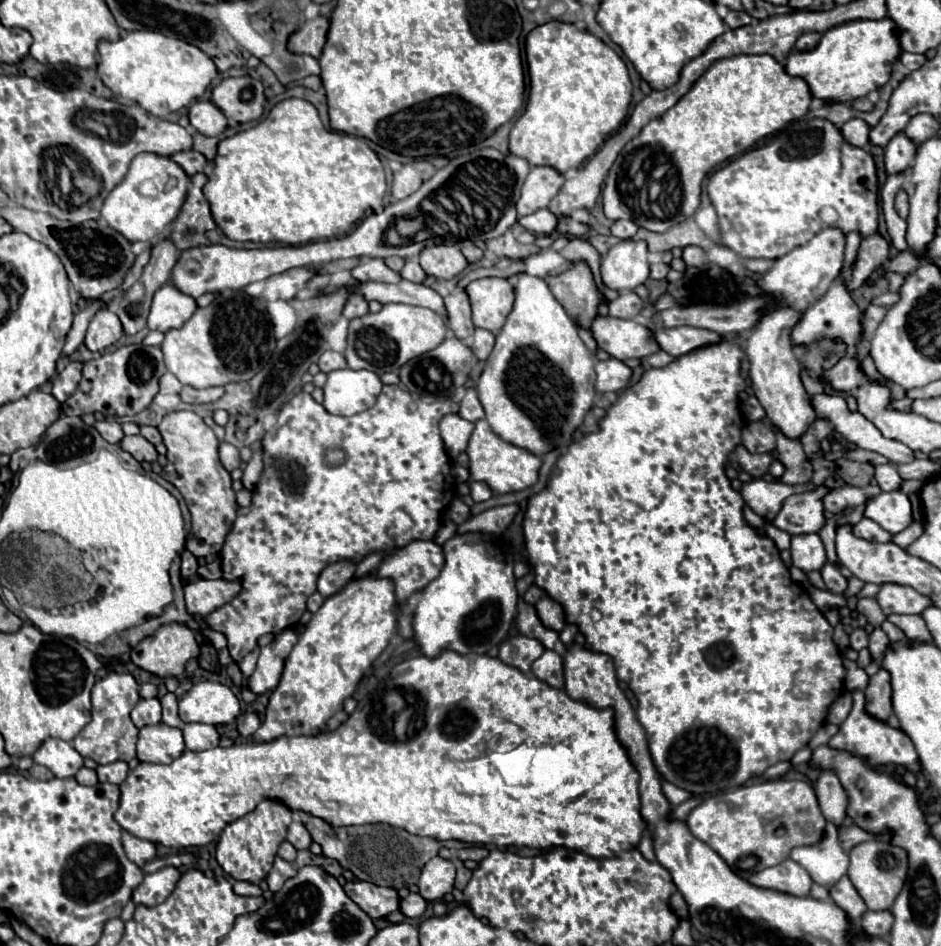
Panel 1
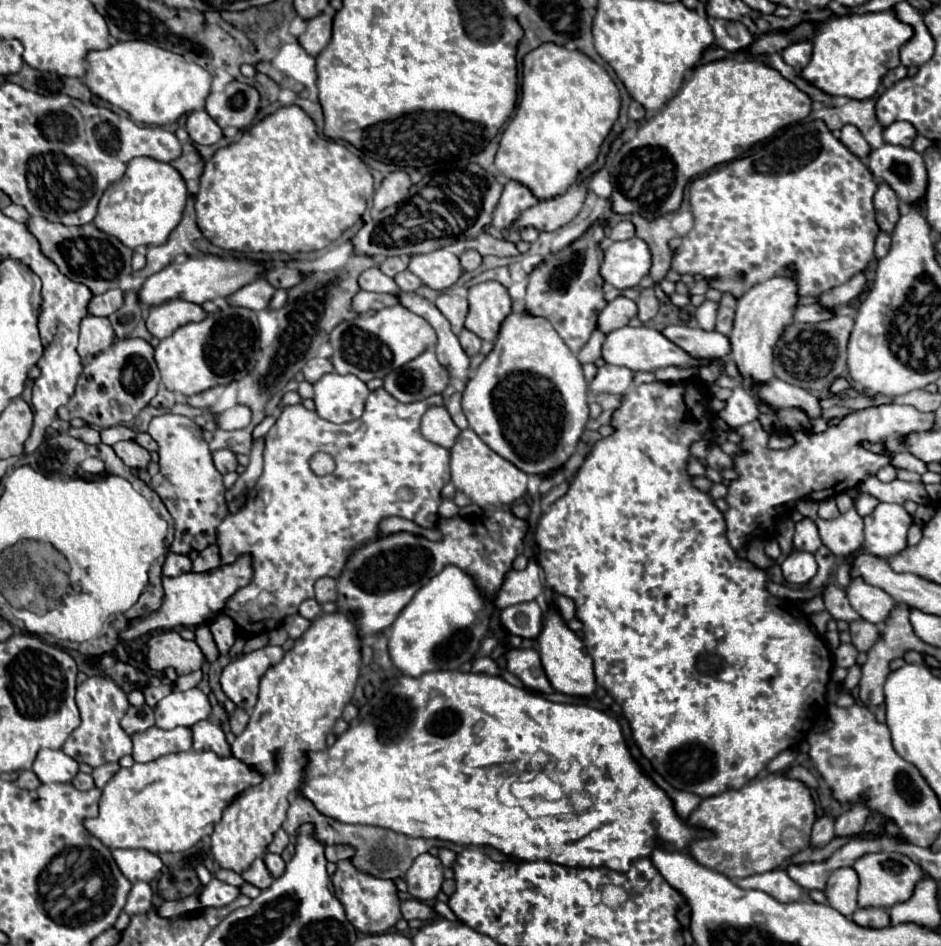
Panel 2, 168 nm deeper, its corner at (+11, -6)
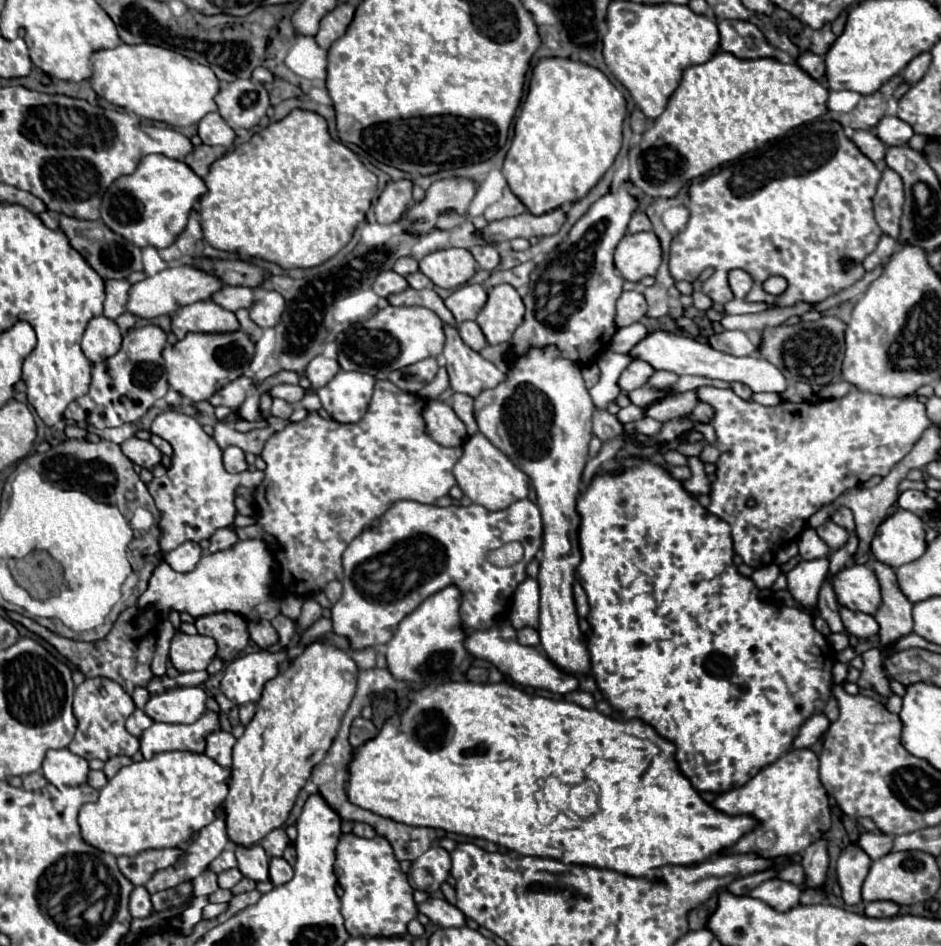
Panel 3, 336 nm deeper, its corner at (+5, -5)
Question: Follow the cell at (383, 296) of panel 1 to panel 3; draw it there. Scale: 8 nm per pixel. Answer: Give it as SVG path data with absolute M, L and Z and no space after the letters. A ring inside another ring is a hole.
M445 326L445 368L449 372L451 388L455 392L463 392L469 396L479 396L483 390L495 388L501 382L505 382L507 372L501 372L493 362L485 360L479 352L465 346L465 342L459 338L457 330L451 330L451 326Z

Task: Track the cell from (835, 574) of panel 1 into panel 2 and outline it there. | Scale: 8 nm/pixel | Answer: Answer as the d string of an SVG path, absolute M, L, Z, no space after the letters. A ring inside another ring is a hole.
M825 583L821 597L825 601L825 609L833 615L833 619L843 619L843 621L859 619L857 611L849 605L845 591L841 587L837 587L835 583Z

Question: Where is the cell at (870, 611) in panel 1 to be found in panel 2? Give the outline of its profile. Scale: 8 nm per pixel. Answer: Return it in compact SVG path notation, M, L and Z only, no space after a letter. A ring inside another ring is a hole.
M857 619L857 621L851 621L849 633L851 633L851 643L859 651L869 651L879 637L879 627L865 619Z

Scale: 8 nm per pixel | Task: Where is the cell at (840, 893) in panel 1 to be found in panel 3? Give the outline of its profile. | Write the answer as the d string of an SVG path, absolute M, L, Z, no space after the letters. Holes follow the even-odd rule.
M849 844L841 850L837 860L837 880L843 888L843 900L847 904L861 902L861 886L869 874L871 858L857 844Z

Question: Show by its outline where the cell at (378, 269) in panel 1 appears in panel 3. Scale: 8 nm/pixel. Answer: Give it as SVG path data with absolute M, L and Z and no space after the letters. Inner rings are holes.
M387 270L383 274L379 274L373 282L373 292L377 296L389 296L389 294L397 294L397 292L403 292L407 288L407 280L403 276L399 276L397 272L393 270Z

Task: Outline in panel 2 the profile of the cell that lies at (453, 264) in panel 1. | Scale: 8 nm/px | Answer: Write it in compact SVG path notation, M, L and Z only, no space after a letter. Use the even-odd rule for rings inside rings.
M437 249L433 253L411 257L409 271L437 291L451 287L463 273L457 255L449 253L447 249Z

